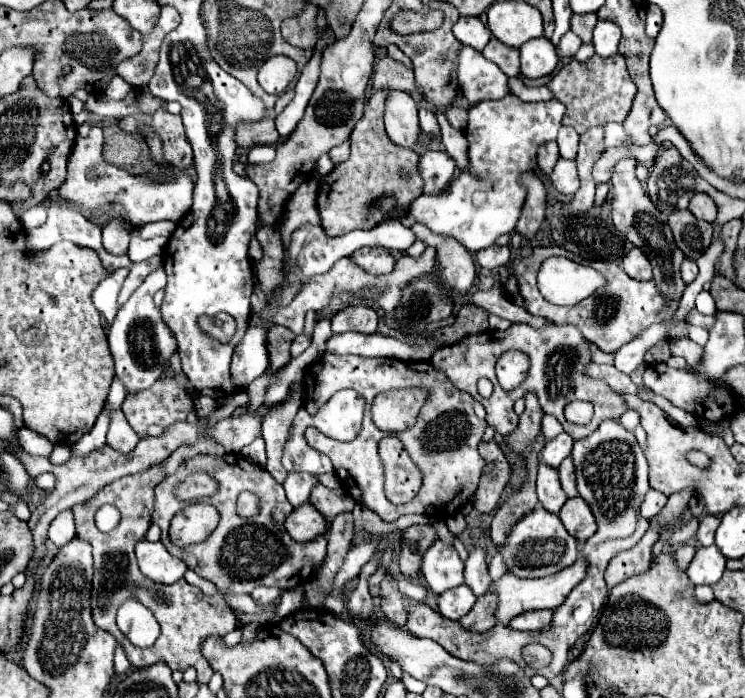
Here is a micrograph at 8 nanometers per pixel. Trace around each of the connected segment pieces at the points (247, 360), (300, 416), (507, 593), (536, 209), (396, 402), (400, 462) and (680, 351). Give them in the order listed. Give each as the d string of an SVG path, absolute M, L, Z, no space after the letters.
M262 320L258 324L252 324L242 342L234 348L232 356L232 378L236 382L236 390L246 390L246 386L262 376L266 368L270 366L270 354L268 354L268 332L272 322Z
M300 408L292 422L292 432L284 442L282 466L288 472L312 472L312 474L334 472L330 458L306 444L304 432L308 426L312 426L312 416L306 412L306 408Z
M578 556L578 560L570 566L570 568L564 568L562 572L554 574L554 576L546 576L546 578L518 578L514 574L504 574L500 580L492 582L488 592L494 592L496 598L498 598L498 604L496 604L496 610L494 610L494 616L496 616L496 622L508 626L508 622L516 616L520 616L522 612L530 612L530 610L544 610L544 608L558 608L568 592L572 592L572 588L586 576L586 560L582 556Z
M524 172L520 176L520 184L526 188L526 202L522 206L522 214L516 224L516 232L520 232L526 238L532 238L544 220L546 188L534 172Z
M408 388L382 392L372 402L372 420L386 432L406 430L416 422L416 416L427 399L424 388Z
M386 436L378 444L378 454L384 466L386 496L394 504L410 502L422 486L422 476L416 464L412 464L402 442L394 436Z
M672 338L670 350L674 356L682 356L688 362L688 368L694 368L702 356L702 346L694 344L690 338Z

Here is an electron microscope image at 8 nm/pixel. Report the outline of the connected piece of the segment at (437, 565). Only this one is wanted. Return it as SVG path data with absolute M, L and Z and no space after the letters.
M434 540L434 544L422 556L422 574L428 588L442 594L448 588L456 588L464 582L464 562L452 546Z

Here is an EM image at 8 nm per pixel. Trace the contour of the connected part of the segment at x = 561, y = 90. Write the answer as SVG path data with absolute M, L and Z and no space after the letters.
M614 54L610 58L592 56L586 62L570 60L552 76L548 88L554 94L554 100L566 106L562 124L572 126L578 134L586 132L592 126L602 126L606 122L624 122L632 108L634 92L638 90L632 84L630 74L626 70L626 62L620 54Z

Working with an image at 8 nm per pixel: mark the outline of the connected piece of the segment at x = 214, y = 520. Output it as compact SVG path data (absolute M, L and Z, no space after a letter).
M190 504L174 516L170 524L170 540L176 546L202 542L218 526L218 512L210 504Z

